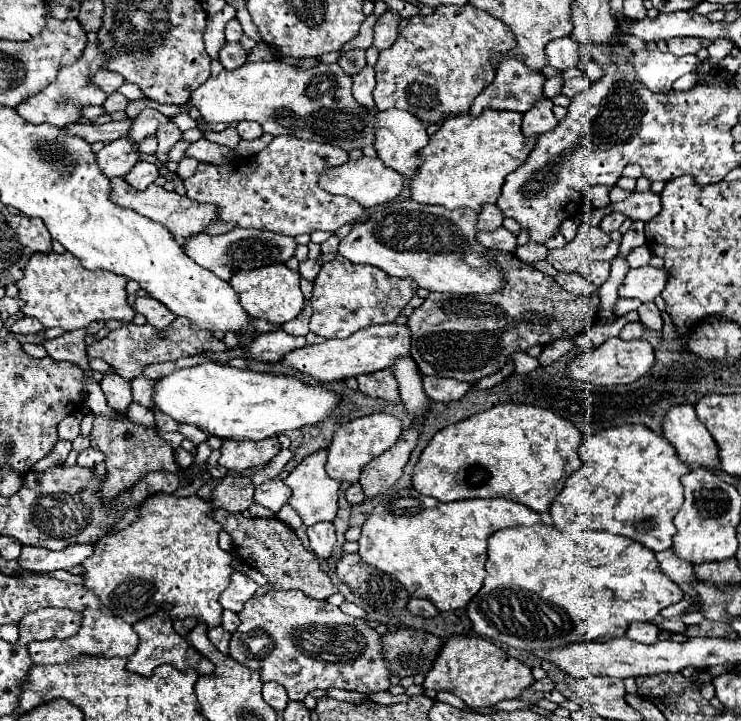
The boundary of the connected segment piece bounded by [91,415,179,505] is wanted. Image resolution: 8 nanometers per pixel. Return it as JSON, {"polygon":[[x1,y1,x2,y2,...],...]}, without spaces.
{"polygon":[[95,415,93,431,91,431,91,447,105,453,105,465,107,465,107,479,103,481,103,501,105,505,111,505,113,497,121,491,127,491,135,485,143,475,151,471,171,471,179,473,179,467,175,465,173,447,159,435,155,427,143,427,133,423,127,415,121,415,119,419,107,417,107,415]]}

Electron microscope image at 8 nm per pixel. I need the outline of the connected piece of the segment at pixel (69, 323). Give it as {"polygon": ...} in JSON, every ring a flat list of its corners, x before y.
{"polygon":[[53,251,31,255,25,267,25,277,17,283,19,297,25,301,21,311,27,317,39,319,43,327,63,327,65,331,75,331,101,319,129,323,135,317,135,309,127,303,125,285,127,279,111,271,85,269,69,251,61,255]]}

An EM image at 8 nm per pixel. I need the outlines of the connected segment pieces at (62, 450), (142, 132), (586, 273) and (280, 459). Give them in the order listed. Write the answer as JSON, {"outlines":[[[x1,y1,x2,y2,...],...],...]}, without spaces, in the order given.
{"outlines":[[[59,439,59,441,55,443,53,451,51,451,47,457,43,457,41,461,37,461,37,463,35,463,35,469,37,469,37,471,45,471,47,467,53,467,53,465,65,463,65,459,67,459,69,451,71,451,71,443,69,443,69,441]],[[145,109,143,115,139,115,139,117,135,119,133,131,129,133,129,137,131,137,133,141,137,141,137,143,143,141,145,137,155,137,159,125,163,125,163,123,167,123,167,121,169,121,169,119,167,119,165,115,161,115,159,111]],[[591,261,587,265,581,265,579,273,587,281,591,281,595,287,601,287,607,281,607,277,609,277,609,269,611,269,609,261]],[[281,449,281,451,279,451,279,455,275,455,275,459,273,459,273,461,269,461,263,469,259,469,259,471,255,471,255,473,253,473,253,485,255,485,255,487,259,487,263,481,277,477,277,475,283,471,285,463,287,463,291,457,293,457,291,449]]]}

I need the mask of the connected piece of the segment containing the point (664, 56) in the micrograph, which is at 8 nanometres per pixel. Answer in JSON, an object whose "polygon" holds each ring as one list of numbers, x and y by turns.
{"polygon":[[643,49,637,51,631,59,635,71,639,73,639,79,651,89,651,91,669,91,673,81,683,77,685,73,695,73,697,69,709,73,713,71,713,65,709,61,699,61,695,55,675,57,669,51,661,53,659,49]]}

